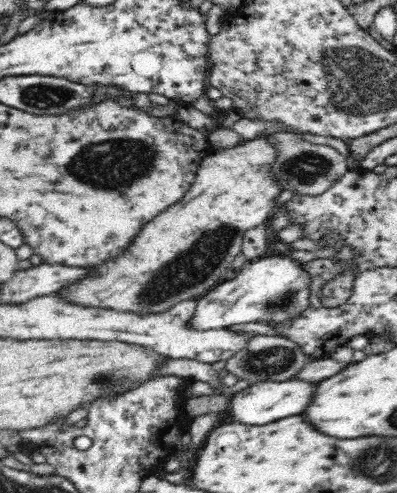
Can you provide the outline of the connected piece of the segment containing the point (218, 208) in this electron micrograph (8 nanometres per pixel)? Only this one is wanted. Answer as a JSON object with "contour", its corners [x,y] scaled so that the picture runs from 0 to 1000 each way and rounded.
{"contour":[[[637,280],[599,292],[587,300],[544,302],[524,318],[516,318],[499,341],[489,371],[476,379],[474,387],[463,391],[463,400],[421,420],[408,432],[398,432],[388,444],[378,444],[363,460],[343,475],[343,481],[317,501],[312,501],[310,513],[297,519],[275,521],[259,533],[247,540],[227,540],[217,546],[217,554],[207,556],[202,566],[181,570],[176,580],[156,582],[146,594],[151,604],[161,604],[166,613],[176,613],[202,625],[257,625],[275,627],[277,631],[307,631],[310,635],[338,635],[340,639],[358,639],[368,643],[373,639],[398,639],[398,635],[418,635],[428,631],[431,623],[438,623],[446,615],[466,613],[474,609],[494,609],[509,598],[519,598],[534,584],[559,574],[567,554],[584,546],[584,531],[599,513],[610,511],[612,477],[617,469],[645,460],[647,456],[665,454],[680,448],[690,430],[698,424],[698,416],[690,414],[690,404],[705,396],[705,373],[690,369],[680,343],[685,343],[685,331],[695,323],[695,304],[685,300],[685,292],[665,280]]]}

